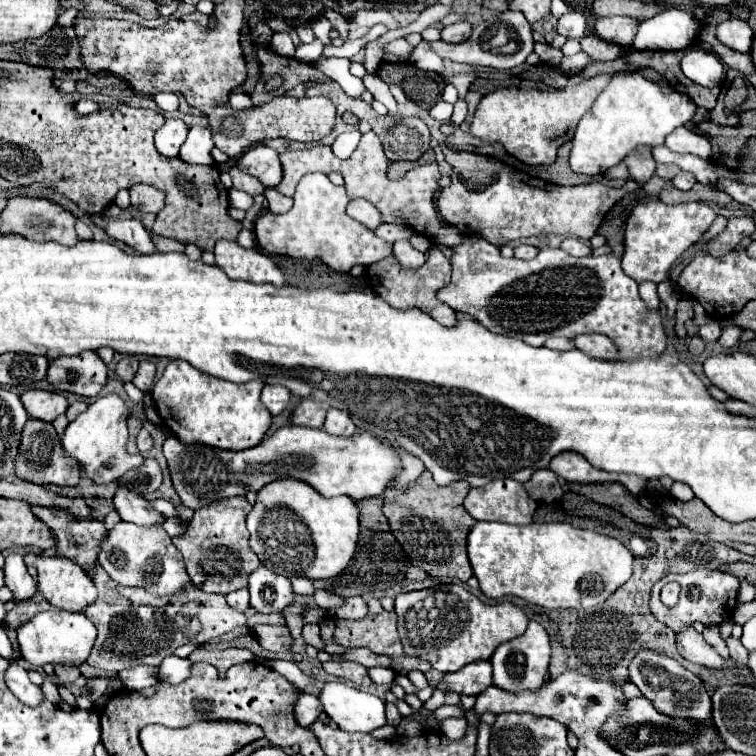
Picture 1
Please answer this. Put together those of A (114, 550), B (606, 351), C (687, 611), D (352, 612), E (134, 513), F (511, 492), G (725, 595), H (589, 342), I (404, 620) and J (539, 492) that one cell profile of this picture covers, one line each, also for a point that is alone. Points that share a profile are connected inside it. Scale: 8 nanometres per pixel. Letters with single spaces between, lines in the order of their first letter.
A
B H
C G
D
E
F
I
J

